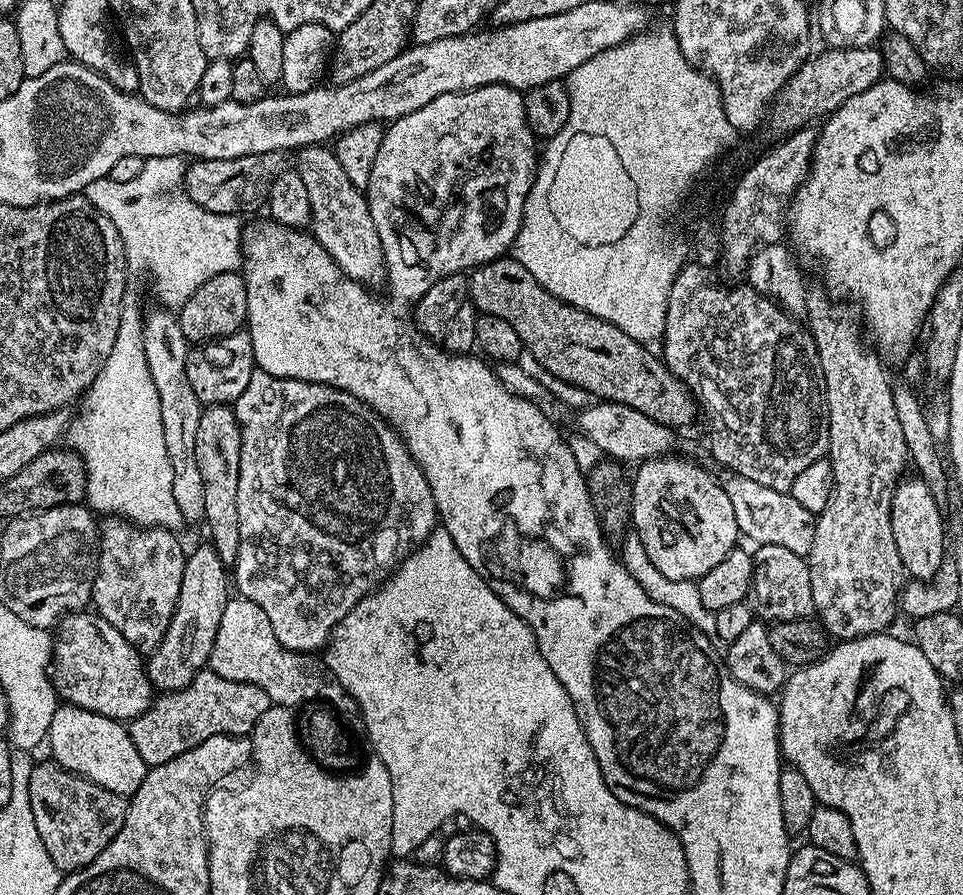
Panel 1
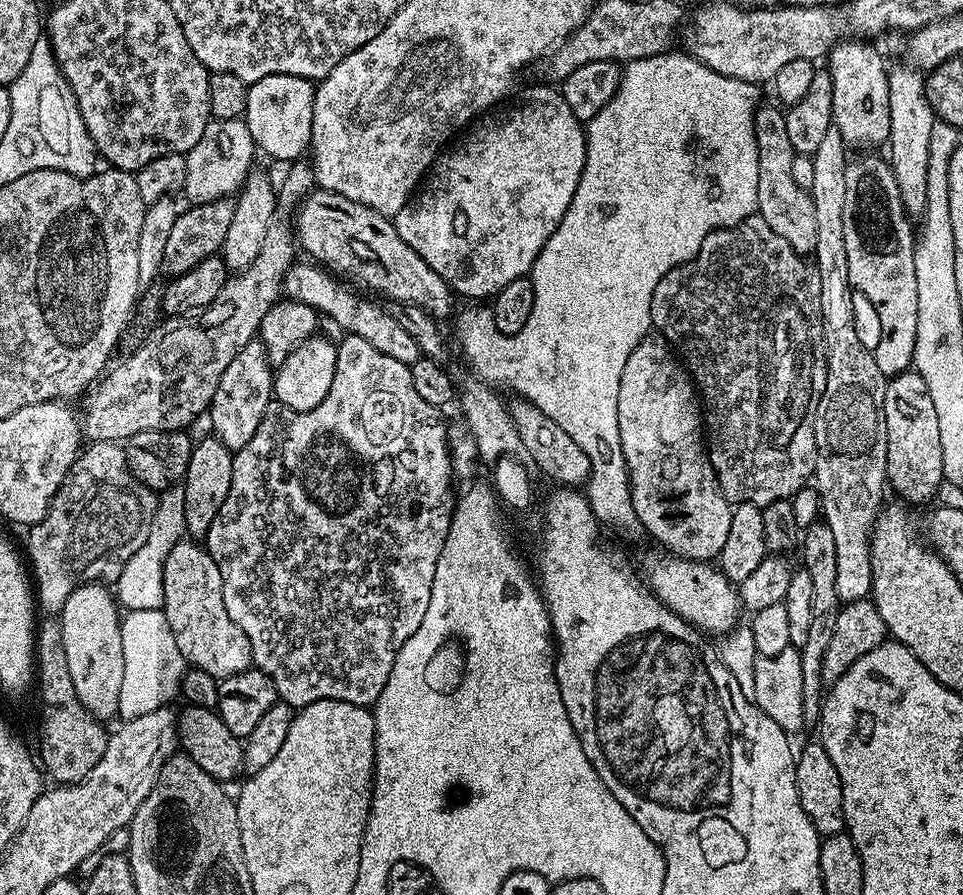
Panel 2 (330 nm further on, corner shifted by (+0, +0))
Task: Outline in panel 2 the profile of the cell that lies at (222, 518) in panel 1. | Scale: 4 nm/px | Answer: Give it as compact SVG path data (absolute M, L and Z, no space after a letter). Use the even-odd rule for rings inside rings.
M260 339L246 342L238 354L234 354L234 362L226 366L222 379L218 381L218 390L214 390L212 404L206 413L212 419L211 435L222 441L234 454L254 438L254 430L262 422L269 404L274 400L274 369L268 363L266 350Z

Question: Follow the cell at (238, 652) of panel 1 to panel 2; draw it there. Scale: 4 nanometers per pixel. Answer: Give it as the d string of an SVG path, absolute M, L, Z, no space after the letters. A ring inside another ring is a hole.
M185 538L170 550L162 574L163 612L174 630L174 642L191 667L210 674L219 682L253 667L250 638L226 614L222 598L222 574L203 543Z

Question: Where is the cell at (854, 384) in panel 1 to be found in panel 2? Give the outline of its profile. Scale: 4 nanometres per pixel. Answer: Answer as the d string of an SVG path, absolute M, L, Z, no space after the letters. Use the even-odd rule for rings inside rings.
M775 103L766 104L757 107L754 118L754 136L758 142L758 216L768 223L774 234L786 238L796 252L808 254L816 247L818 230L818 222L814 222L814 202L810 193L794 182L792 160L798 153L790 146L784 112Z

